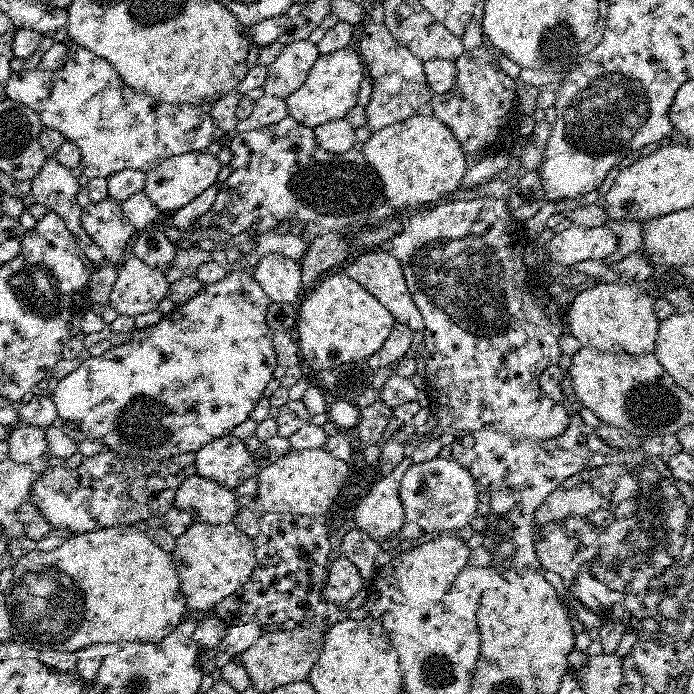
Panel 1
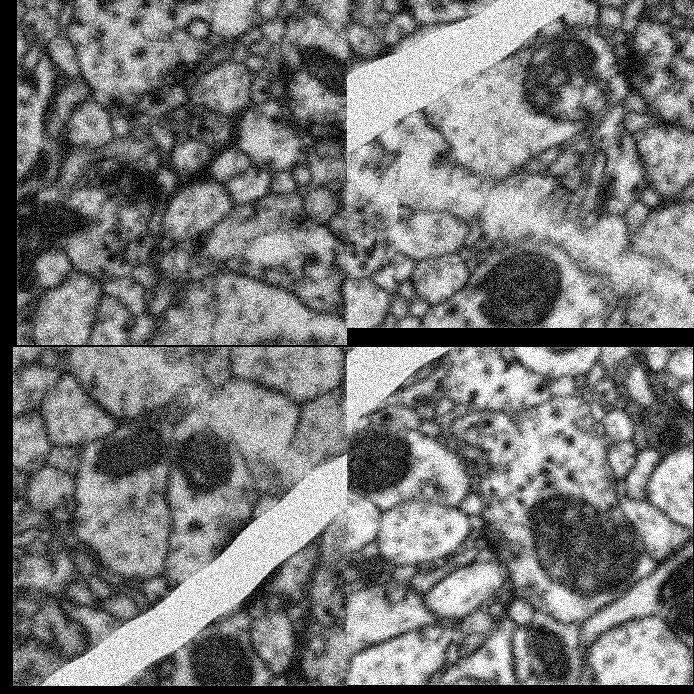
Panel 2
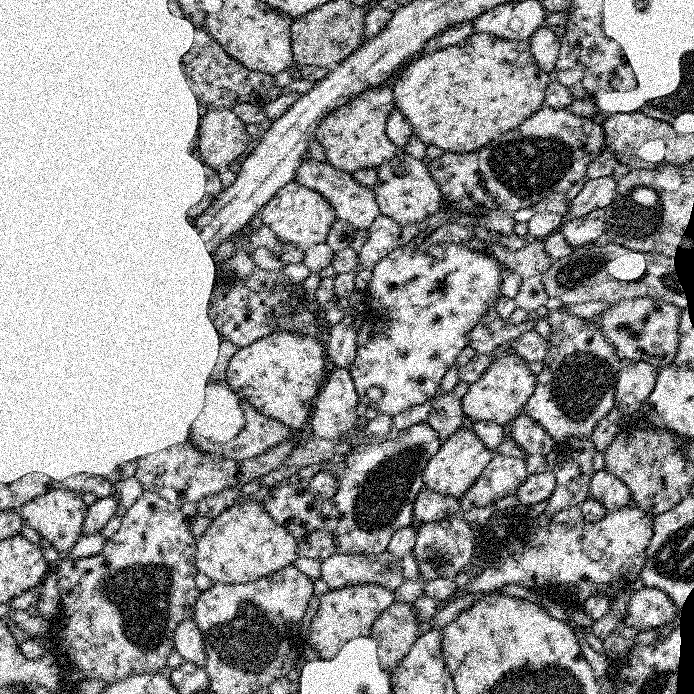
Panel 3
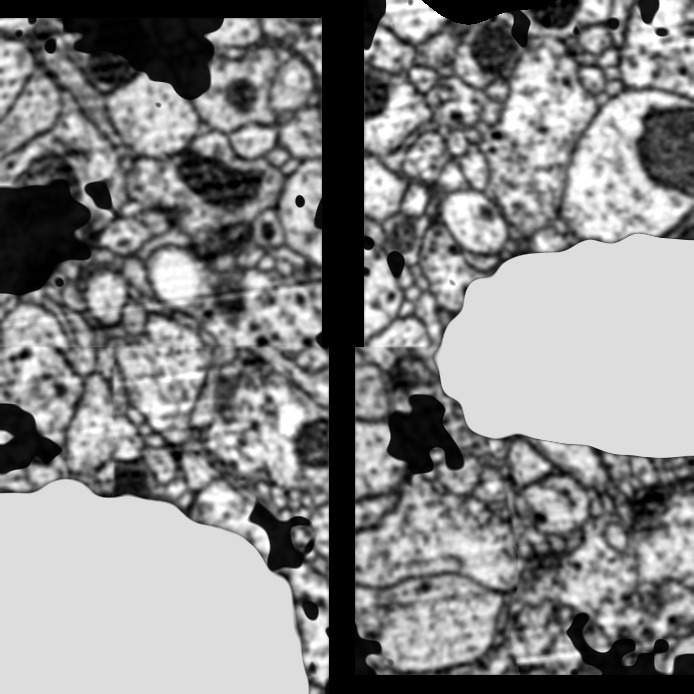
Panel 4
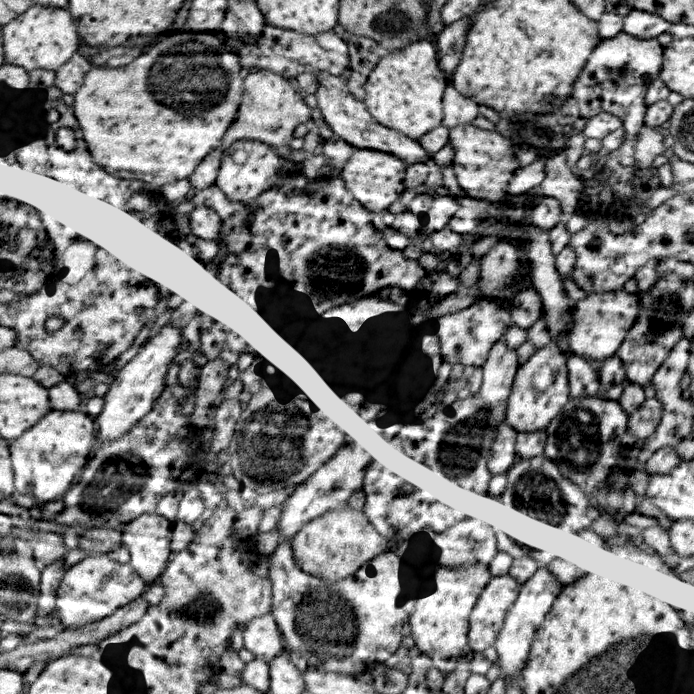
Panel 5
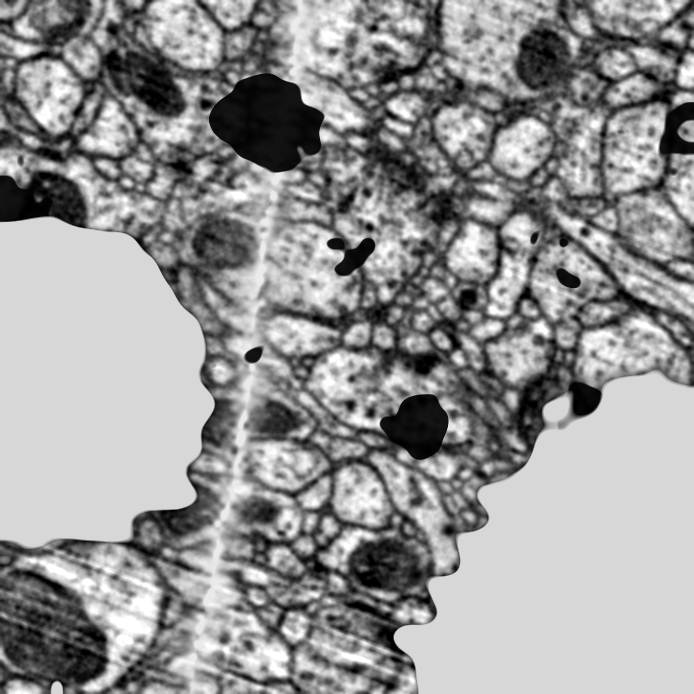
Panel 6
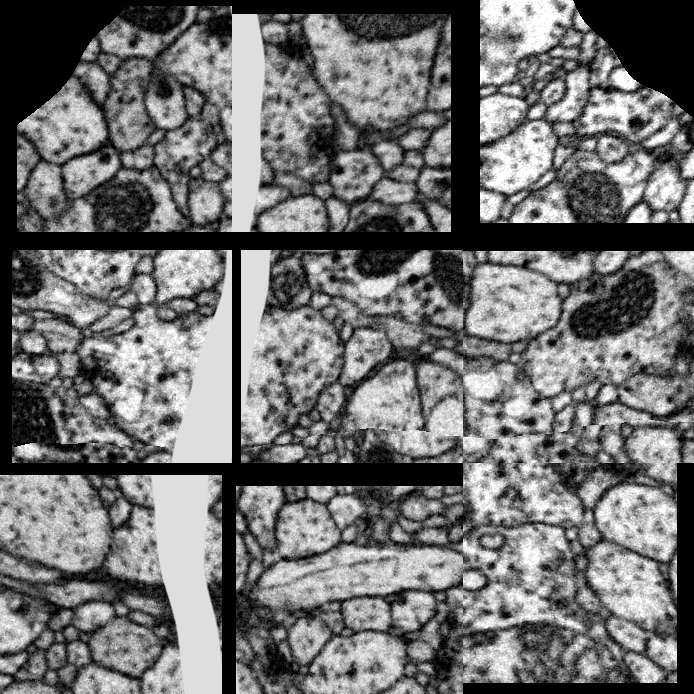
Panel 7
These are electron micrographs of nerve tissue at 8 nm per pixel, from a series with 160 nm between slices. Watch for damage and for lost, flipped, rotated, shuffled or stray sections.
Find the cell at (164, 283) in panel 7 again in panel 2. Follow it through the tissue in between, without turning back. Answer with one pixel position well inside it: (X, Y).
(225, 91)

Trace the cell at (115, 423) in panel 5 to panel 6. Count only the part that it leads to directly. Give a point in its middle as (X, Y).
(320, 101)

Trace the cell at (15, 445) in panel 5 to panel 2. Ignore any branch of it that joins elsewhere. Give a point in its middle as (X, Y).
(413, 533)

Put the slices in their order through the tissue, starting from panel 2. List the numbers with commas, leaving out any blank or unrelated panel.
2, 1, 4, 7, 3, 6, 5

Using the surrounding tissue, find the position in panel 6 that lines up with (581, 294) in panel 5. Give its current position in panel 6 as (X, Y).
(384, 481)

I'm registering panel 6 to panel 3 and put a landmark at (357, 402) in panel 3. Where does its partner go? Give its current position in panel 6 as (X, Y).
(311, 355)

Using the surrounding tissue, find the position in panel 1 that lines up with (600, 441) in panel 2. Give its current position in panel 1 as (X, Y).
(426, 385)

